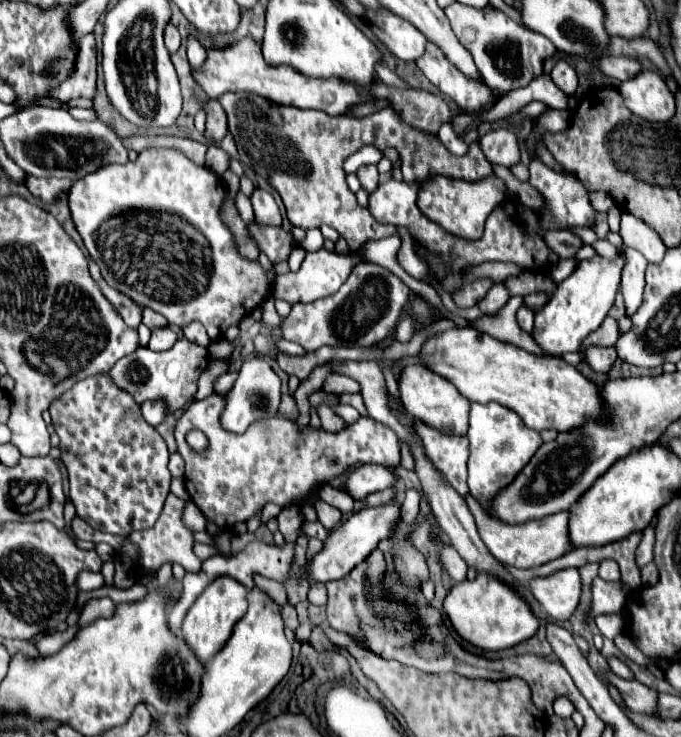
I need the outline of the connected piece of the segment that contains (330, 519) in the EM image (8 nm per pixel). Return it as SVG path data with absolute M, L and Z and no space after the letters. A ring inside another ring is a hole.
M317 501L317 503L315 503L315 511L317 511L317 521L319 521L325 529L333 529L333 527L341 521L339 511L335 511L333 507L325 505L323 501Z

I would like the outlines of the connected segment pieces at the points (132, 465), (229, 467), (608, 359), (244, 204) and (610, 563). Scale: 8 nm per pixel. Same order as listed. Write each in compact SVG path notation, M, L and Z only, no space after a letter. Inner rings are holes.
M105 373L75 383L73 389L51 403L49 411L55 433L61 439L61 459L69 473L69 495L77 509L77 515L93 529L121 537L127 537L135 529L153 527L163 509L163 501L169 495L169 451L161 435L145 423L141 407L133 401L133 397L117 389Z
M209 395L203 401L191 403L175 427L177 451L185 461L185 487L201 513L221 529L251 519L265 503L277 503L281 507L299 505L315 485L327 483L355 463L385 467L397 467L401 463L401 441L397 435L387 425L369 417L359 417L359 421L341 433L327 433L311 427L299 433L295 421L275 415L269 417L269 421L251 425L243 435L235 435L219 425L223 405L223 395ZM191 429L201 429L207 435L207 451L191 451L185 441Z
M603 347L587 349L587 363L595 373L605 373L607 375L611 371L615 359L617 359L617 355L615 355L613 347L609 347L609 349L603 349Z
M241 191L237 194L236 206L239 211L239 215L246 224L256 221L251 201Z
M613 559L601 561L599 577L605 579L605 581L619 581L619 565L617 565Z

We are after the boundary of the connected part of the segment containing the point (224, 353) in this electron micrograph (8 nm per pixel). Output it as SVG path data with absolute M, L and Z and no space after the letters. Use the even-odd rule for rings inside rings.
M221 339L221 341L211 341L207 349L209 349L209 359L229 361L229 359L231 359L231 351L233 351L233 343L229 343L227 339Z

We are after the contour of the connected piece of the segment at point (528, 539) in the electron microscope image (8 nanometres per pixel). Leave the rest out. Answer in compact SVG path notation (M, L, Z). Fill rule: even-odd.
M470 493L465 499L475 518L481 539L485 541L485 545L493 553L493 557L497 557L501 563L515 565L521 569L533 569L533 567L543 565L545 561L553 561L553 559L565 555L569 549L573 549L573 543L569 539L569 511L555 513L555 515L549 515L543 519L533 519L527 523L519 523L519 525L507 525L503 521L495 521L493 517L486 515Z

